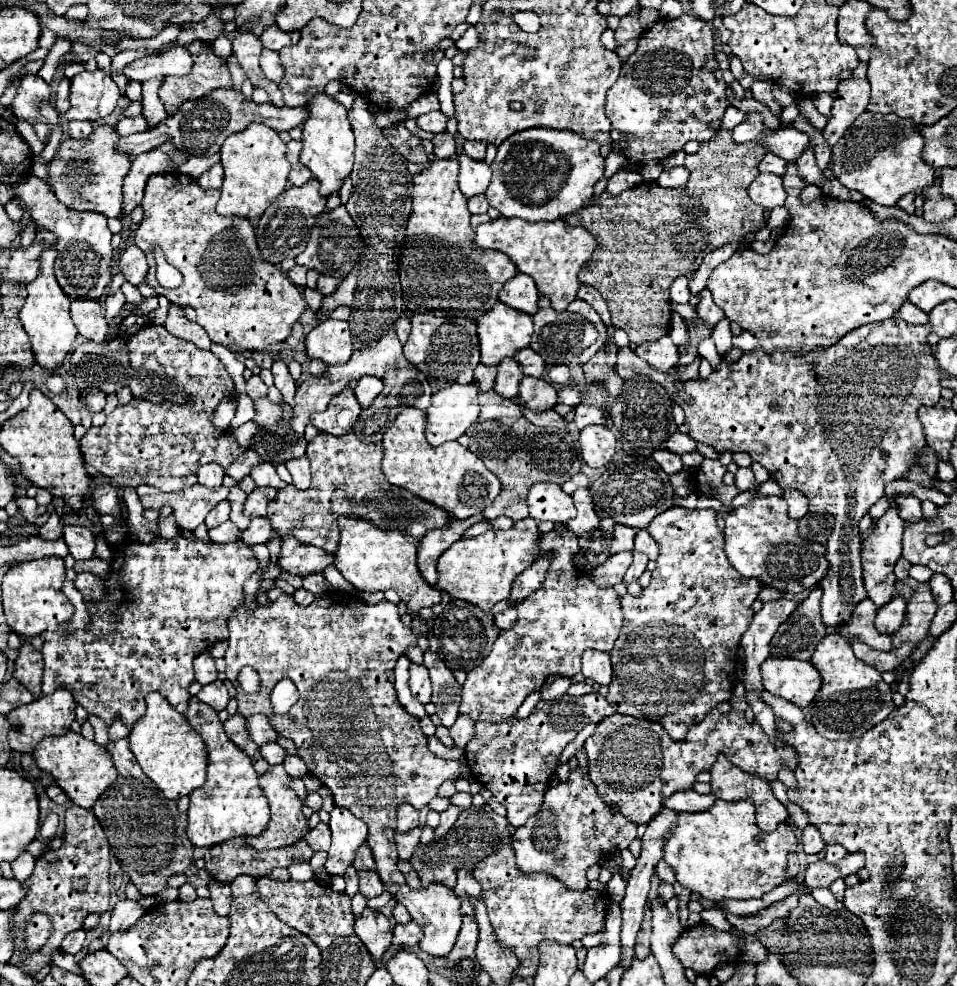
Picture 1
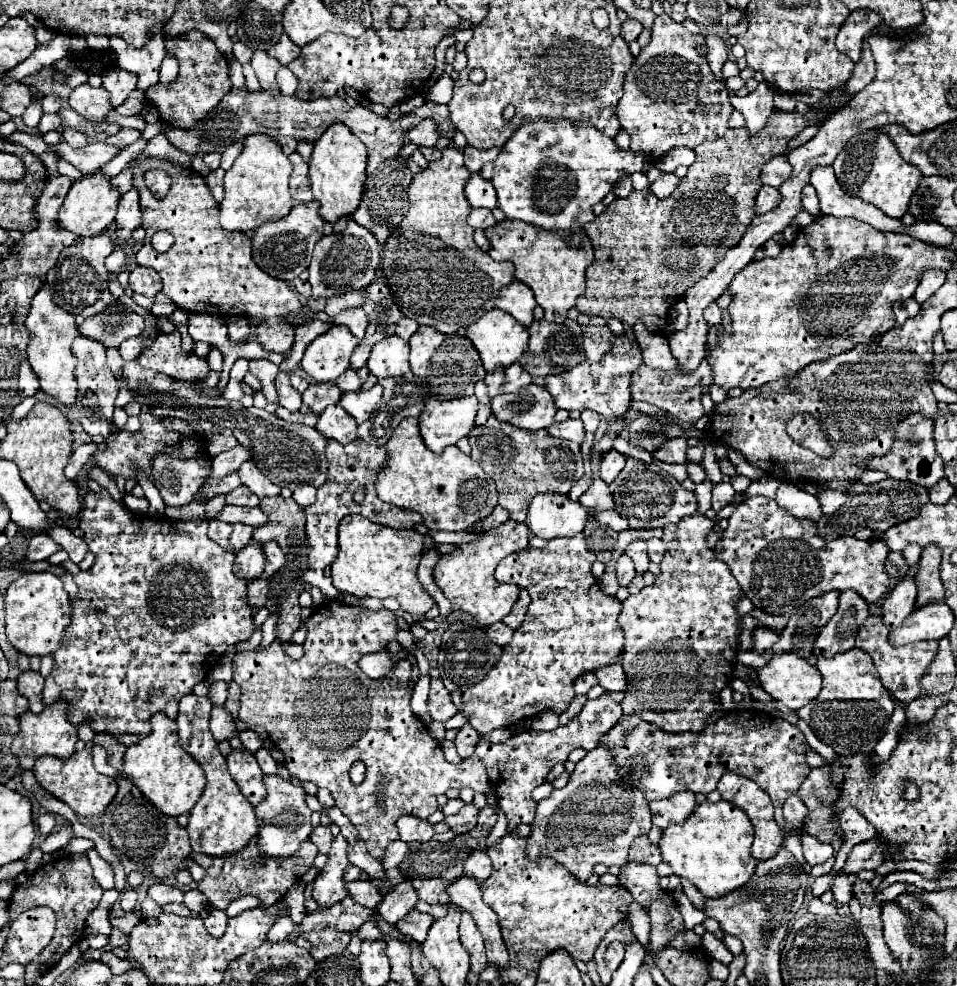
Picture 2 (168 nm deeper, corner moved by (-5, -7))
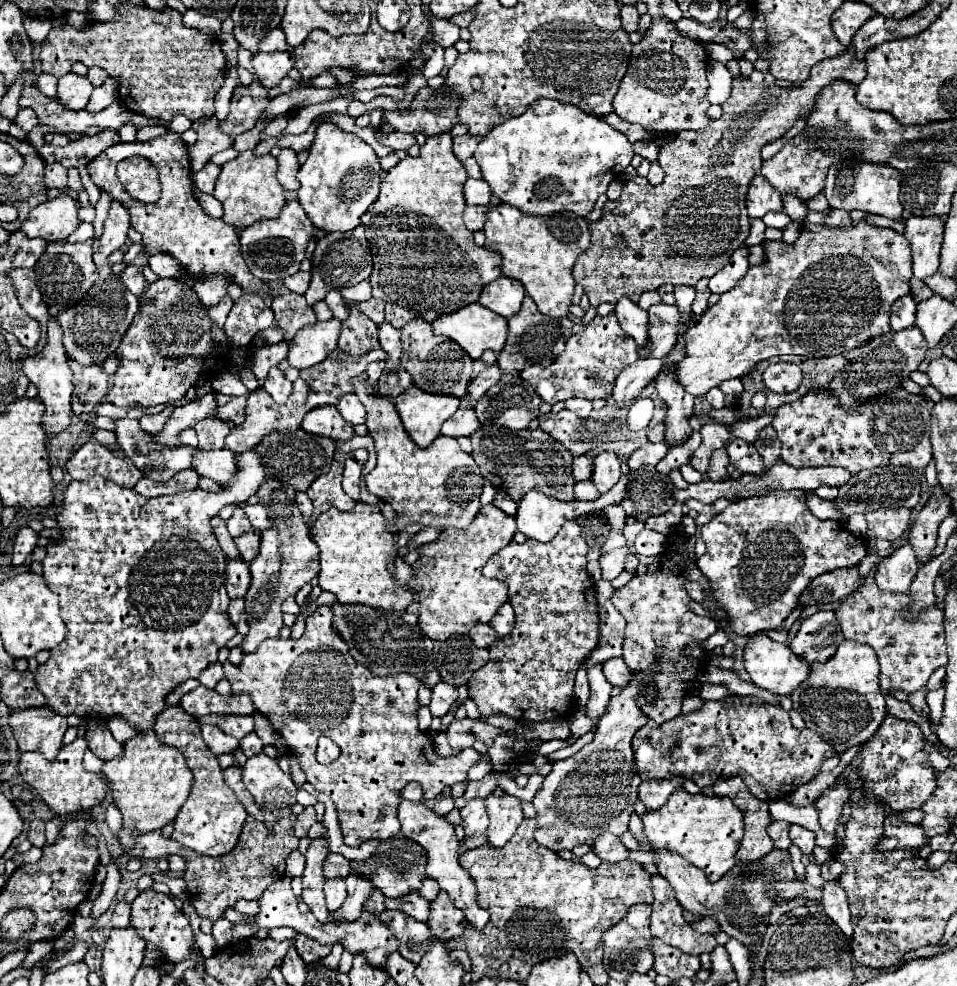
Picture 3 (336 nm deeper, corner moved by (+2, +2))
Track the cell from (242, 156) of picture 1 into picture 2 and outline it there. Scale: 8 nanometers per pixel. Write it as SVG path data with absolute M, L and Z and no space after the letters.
M251 134L243 142L241 154L235 158L233 166L225 172L225 198L221 200L221 226L225 230L255 232L265 220L281 218L293 208L289 194L289 174L291 160L283 152L281 144L267 134Z

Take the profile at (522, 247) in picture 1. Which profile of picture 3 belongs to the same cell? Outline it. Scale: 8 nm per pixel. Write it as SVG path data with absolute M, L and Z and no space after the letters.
M496 205L488 209L484 227L486 247L502 255L502 273L524 285L526 293L538 305L538 311L552 319L568 315L574 295L572 265L590 245L590 229L584 217L574 213L554 213L548 217L522 215L512 205Z

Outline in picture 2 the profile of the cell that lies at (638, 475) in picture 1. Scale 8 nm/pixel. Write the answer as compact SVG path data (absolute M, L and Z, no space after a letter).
M627 460L623 472L611 482L611 496L615 500L615 512L629 520L629 528L663 528L671 522L697 512L697 498L657 464L645 464L641 460Z

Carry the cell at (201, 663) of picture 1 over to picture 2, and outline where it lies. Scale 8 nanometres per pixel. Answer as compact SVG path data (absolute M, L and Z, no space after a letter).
M183 696L179 700L179 714L175 718L177 730L179 730L179 742L189 754L201 764L207 776L207 786L193 810L189 812L189 840L193 852L209 854L209 856L223 856L223 854L235 854L241 848L249 844L251 838L259 834L263 828L261 822L255 816L253 804L241 794L237 782L231 778L225 756L219 752L219 744L209 732L209 712L211 712L211 698L209 696Z

